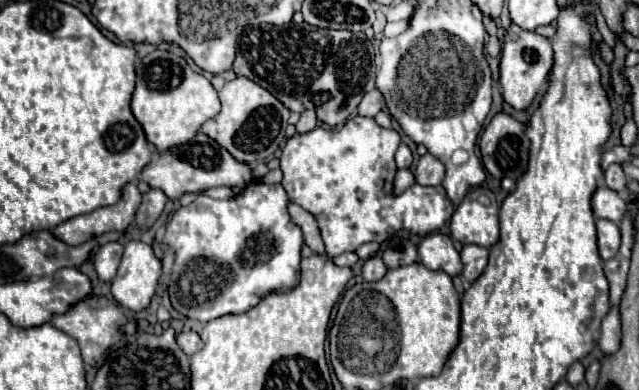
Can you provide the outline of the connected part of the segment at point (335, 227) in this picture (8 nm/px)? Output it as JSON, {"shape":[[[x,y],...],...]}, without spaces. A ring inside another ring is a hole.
{"shape":[[[361,115],[351,117],[339,131],[315,127],[309,133],[293,135],[285,143],[279,157],[283,189],[293,203],[299,203],[317,219],[329,257],[355,251],[367,241],[383,243],[401,229],[413,227],[413,233],[423,237],[439,231],[445,221],[451,219],[455,207],[441,185],[421,187],[414,184],[401,195],[393,195],[397,171],[395,151],[399,143],[401,137],[395,129],[383,129],[375,119],[365,119]]]}

